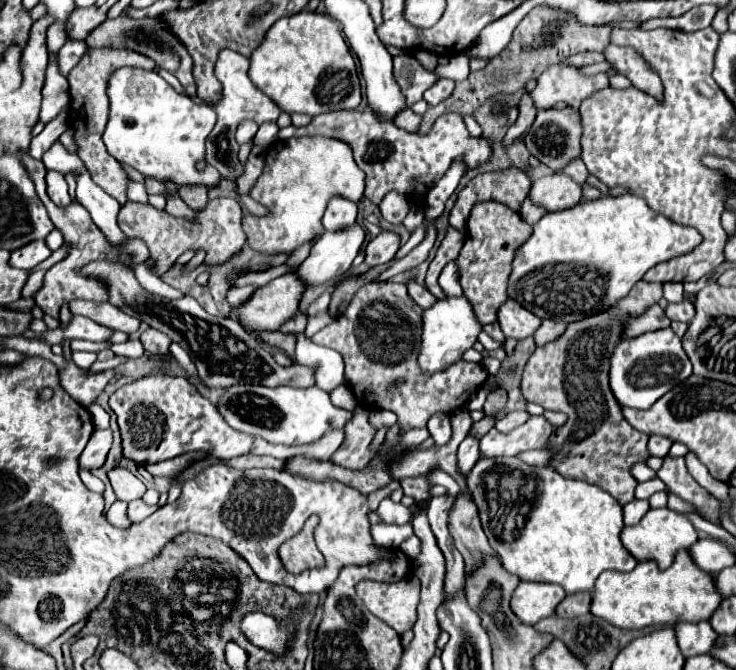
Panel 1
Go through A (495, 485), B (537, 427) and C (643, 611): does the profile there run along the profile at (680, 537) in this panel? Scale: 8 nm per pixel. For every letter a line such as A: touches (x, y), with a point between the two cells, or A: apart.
A: touches (624, 547)
B: apart
C: touches (656, 563)

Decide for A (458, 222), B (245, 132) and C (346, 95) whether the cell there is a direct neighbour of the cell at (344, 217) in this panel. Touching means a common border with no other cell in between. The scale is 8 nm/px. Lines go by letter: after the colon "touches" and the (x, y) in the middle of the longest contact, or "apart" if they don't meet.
A: apart
B: apart
C: apart

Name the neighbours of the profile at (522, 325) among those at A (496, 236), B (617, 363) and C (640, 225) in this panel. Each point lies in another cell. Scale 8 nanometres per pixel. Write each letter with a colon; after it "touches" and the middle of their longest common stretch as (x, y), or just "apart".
A: touches (499, 308)
B: apart
C: touches (525, 308)

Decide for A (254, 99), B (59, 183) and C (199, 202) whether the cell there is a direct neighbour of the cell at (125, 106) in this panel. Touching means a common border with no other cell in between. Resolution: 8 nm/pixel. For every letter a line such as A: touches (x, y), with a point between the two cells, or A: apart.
A: touches (214, 112)
B: apart
C: touches (195, 183)

